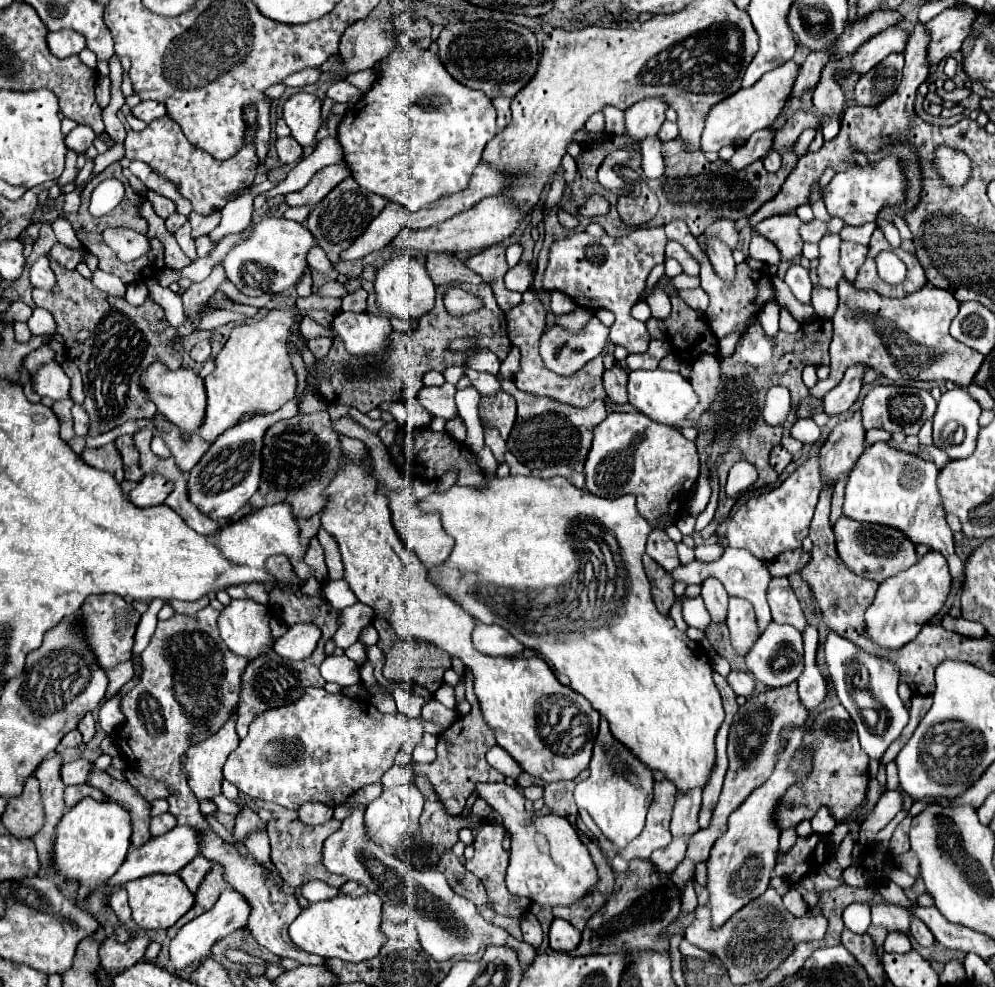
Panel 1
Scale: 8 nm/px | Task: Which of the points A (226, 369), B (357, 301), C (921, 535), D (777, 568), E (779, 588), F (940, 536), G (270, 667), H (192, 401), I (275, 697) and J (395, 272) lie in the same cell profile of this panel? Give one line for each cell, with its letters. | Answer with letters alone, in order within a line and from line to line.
A
B
C F
D
E
G I
H
J

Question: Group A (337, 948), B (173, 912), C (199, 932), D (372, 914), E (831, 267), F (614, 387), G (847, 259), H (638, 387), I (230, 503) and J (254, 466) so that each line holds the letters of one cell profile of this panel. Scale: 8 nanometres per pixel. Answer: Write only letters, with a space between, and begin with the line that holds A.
A D
B
C
E
F
G
H
I J

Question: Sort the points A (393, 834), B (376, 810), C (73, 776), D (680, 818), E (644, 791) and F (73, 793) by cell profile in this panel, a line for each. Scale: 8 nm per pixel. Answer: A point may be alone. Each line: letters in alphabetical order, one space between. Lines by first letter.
A B
C
D
E
F

